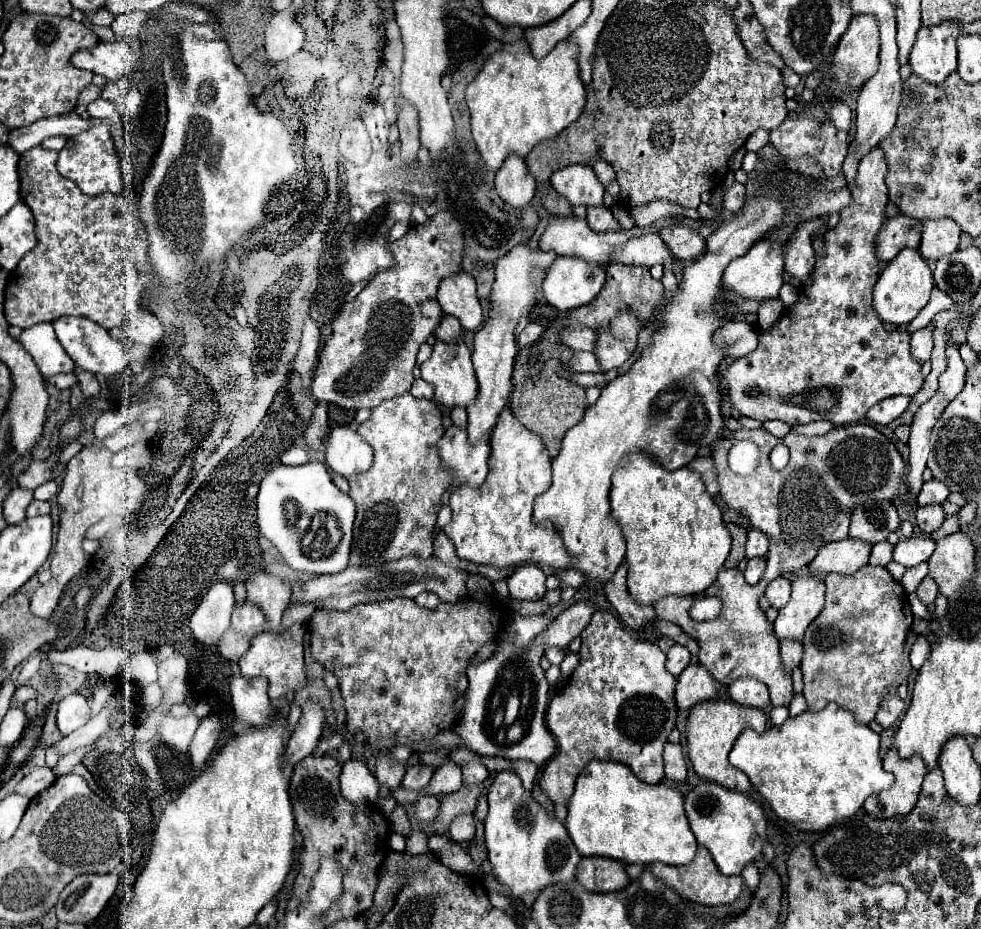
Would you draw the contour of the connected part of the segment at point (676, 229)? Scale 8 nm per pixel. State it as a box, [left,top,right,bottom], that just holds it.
[660,224,706,260]

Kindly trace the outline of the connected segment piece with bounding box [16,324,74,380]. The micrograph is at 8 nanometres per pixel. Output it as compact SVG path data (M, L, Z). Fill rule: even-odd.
M36 324L24 330L16 340L32 356L44 380L74 372L74 362L58 342L52 324Z

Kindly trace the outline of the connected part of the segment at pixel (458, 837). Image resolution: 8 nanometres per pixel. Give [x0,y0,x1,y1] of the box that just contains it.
[448,822,476,842]

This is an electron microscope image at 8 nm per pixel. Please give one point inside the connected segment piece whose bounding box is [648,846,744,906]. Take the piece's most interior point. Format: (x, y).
(700, 881)

